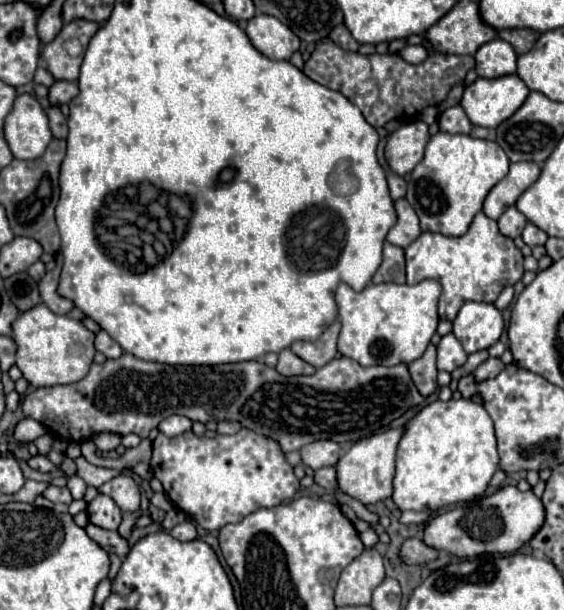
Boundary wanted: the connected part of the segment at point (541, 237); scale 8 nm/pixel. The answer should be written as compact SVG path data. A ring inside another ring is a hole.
M527 223L525 225L525 231L523 231L523 241L533 247L533 245L543 245L547 241L547 233L541 231L539 227L535 227L533 223Z

